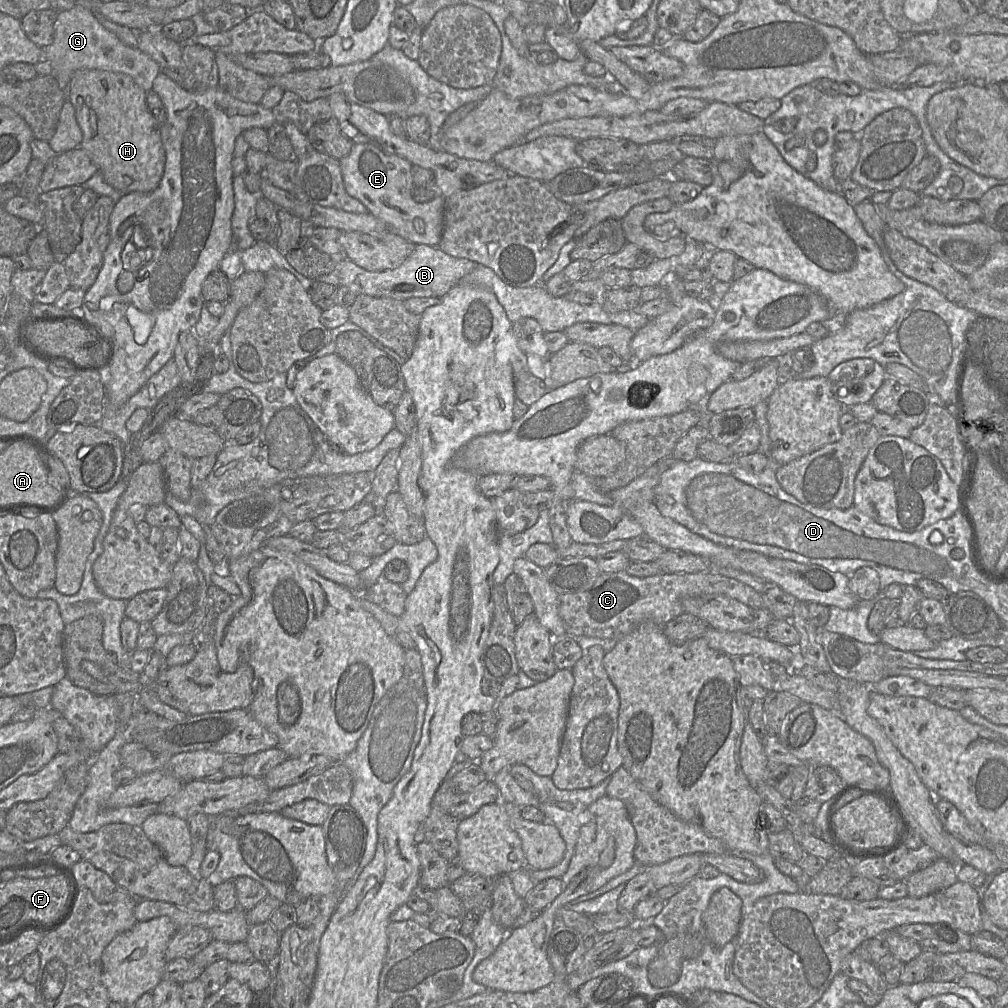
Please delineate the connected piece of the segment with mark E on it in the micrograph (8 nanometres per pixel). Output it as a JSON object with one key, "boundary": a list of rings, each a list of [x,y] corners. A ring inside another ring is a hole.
{"boundary":[[[354,144],[348,156],[340,160],[340,168],[346,192],[362,202],[368,212],[384,221],[389,230],[400,235],[415,245],[437,247],[440,243],[444,227],[445,198],[437,194],[432,200],[424,203],[416,202],[412,197],[413,176],[412,164],[398,156],[387,155],[372,144]]]}

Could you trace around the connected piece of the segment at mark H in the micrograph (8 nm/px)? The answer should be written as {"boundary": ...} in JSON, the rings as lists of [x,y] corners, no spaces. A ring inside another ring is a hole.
{"boundary":[[[99,69],[77,70],[67,88],[67,100],[73,105],[76,121],[82,131],[80,147],[87,153],[110,186],[122,194],[154,191],[163,176],[165,151],[160,125],[146,103],[146,92],[127,74]]]}

